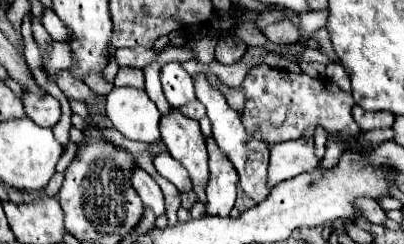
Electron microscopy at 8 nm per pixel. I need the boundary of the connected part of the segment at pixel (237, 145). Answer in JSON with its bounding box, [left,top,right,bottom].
[193,73,269,203]

